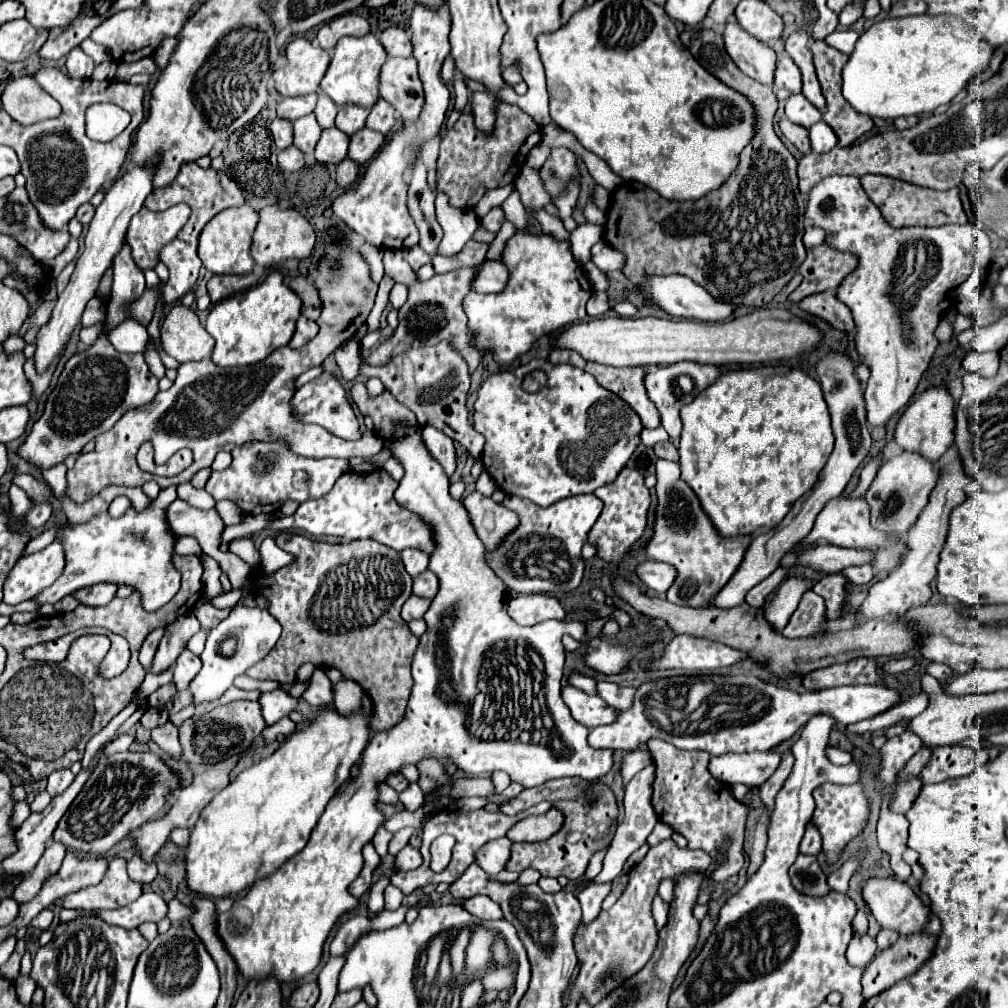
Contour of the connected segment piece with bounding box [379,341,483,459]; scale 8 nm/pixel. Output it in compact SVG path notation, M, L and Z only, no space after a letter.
M441 341L437 345L409 349L393 357L387 365L381 367L381 381L391 391L391 395L411 409L421 427L433 425L441 429L451 439L459 441L475 459L481 457L483 437L469 423L467 409L467 391L471 385L469 365L463 361L463 355L451 345L451 341Z

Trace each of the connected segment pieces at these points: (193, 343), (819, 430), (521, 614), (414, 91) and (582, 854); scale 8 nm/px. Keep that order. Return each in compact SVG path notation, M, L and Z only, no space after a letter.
M177 303L163 321L161 327L163 349L179 363L201 361L213 351L213 337L201 325L197 313Z
M787 365L739 369L719 375L713 385L681 409L681 421L681 477L697 493L705 513L725 537L753 535L761 527L777 527L793 503L815 485L835 443L821 385L805 371Z
M517 595L509 601L509 617L517 625L533 627L541 621L563 621L565 613L553 595Z
M389 57L379 73L379 95L401 113L403 121L415 121L425 101L417 61L413 57Z
M597 781L591 789L597 795L595 803L587 803L585 799L577 801L557 801L555 807L563 811L565 823L557 835L553 835L547 841L541 843L513 843L511 845L511 857L507 861L507 871L521 873L523 869L537 869L543 877L581 877L589 865L589 859L601 849L607 847L613 839L615 827L617 827L617 801L613 791Z

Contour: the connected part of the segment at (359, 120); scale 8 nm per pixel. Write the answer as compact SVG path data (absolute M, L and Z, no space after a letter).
M343 105L339 107L337 119L335 119L335 127L341 129L347 135L357 133L359 129L365 127L365 119L369 115L367 107L357 107L357 105Z

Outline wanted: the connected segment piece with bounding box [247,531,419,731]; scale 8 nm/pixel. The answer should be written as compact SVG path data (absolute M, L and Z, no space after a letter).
M289 531L279 535L277 545L283 551L295 555L295 563L275 571L273 575L263 575L261 571L255 573L253 593L263 595L269 601L269 613L281 623L283 633L277 645L269 651L269 655L263 661L259 661L257 667L251 667L247 675L255 679L271 679L281 685L289 685L295 683L295 671L299 669L299 665L307 661L321 669L341 669L341 673L347 679L359 683L361 689L373 699L373 731L385 731L389 727L395 727L403 719L411 695L411 661L419 645L419 639L409 631L407 623L399 615L401 605L411 595L411 575L403 569L399 553L371 539L331 545L311 541Z

